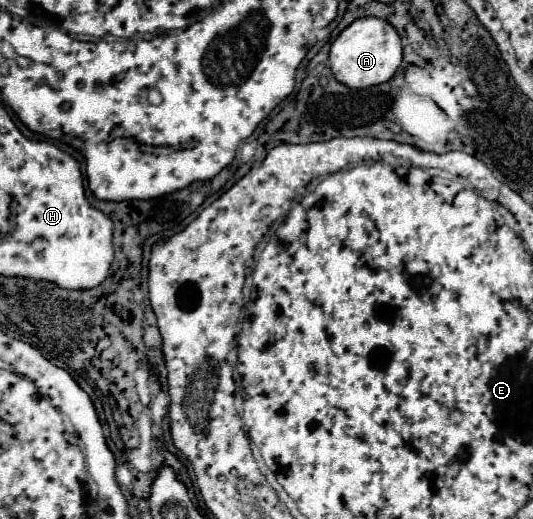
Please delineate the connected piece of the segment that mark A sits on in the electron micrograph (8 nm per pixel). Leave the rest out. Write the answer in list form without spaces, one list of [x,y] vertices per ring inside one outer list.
[[[361,17],[353,21],[331,45],[329,63],[337,81],[351,89],[367,89],[389,81],[403,61],[403,45],[397,29],[381,17]]]

